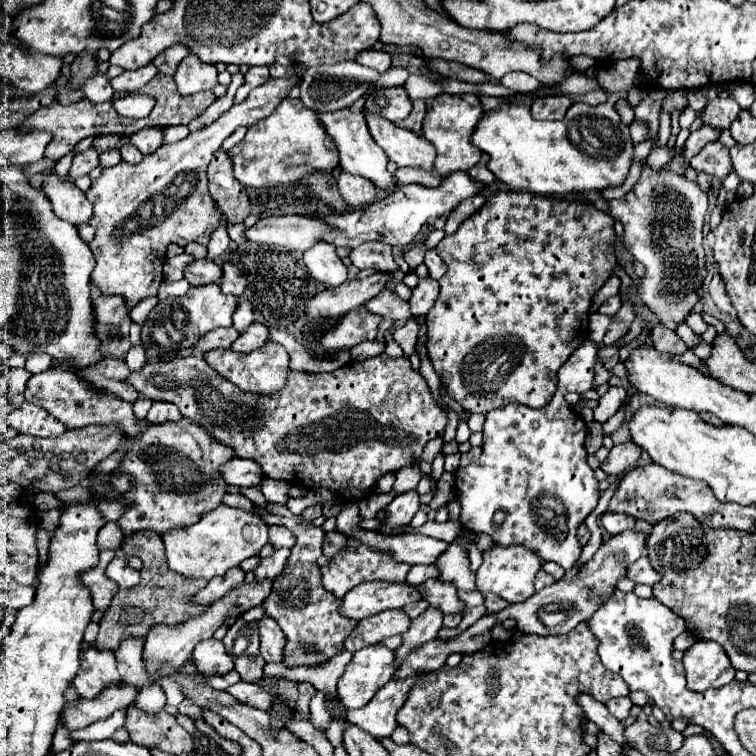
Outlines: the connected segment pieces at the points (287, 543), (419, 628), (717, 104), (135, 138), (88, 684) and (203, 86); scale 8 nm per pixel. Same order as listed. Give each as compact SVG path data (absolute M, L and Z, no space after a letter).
M269 526L269 542L273 548L293 548L295 536L285 526Z
M427 608L419 618L415 618L409 626L409 630L403 634L403 642L401 646L395 650L395 672L401 668L401 664L405 662L405 658L419 650L425 642L437 638L437 632L441 630L441 624L443 622L443 614L435 612L435 608Z
M715 98L701 114L705 124L711 124L713 128L729 128L733 120L739 116L741 108L731 98Z
M145 128L129 136L129 142L137 146L143 154L153 154L163 144L161 128Z
M93 646L87 650L87 658L75 676L73 688L87 700L97 698L105 688L119 684L117 660L111 652L99 652Z
M189 54L177 66L173 80L181 94L195 94L217 86L217 70L213 64L205 64L195 54Z

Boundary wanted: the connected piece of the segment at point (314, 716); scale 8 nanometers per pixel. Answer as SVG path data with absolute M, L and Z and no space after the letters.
M316 691L310 701L310 716L311 723L315 728L325 731L332 721L331 714L324 705L324 694L321 691Z

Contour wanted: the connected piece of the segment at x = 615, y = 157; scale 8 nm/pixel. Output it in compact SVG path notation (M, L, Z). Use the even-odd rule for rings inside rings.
M611 94L609 100L599 106L575 102L567 110L567 116L559 122L533 120L529 106L525 104L501 106L495 112L485 114L483 120L479 120L475 134L471 136L471 142L491 156L489 170L511 190L523 190L547 198L567 198L583 196L585 192L601 192L609 186L623 186L633 164L633 140L629 136L629 126L619 118L619 114L613 108L617 98L619 96Z

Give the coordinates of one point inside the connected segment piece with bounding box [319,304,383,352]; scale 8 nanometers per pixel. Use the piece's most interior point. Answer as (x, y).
(359, 325)

